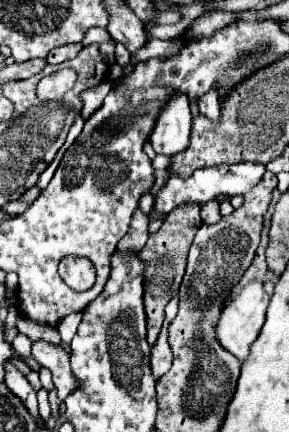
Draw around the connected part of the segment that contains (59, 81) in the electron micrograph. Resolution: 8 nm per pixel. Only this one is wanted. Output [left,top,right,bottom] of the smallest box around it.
[38,70,74,100]

